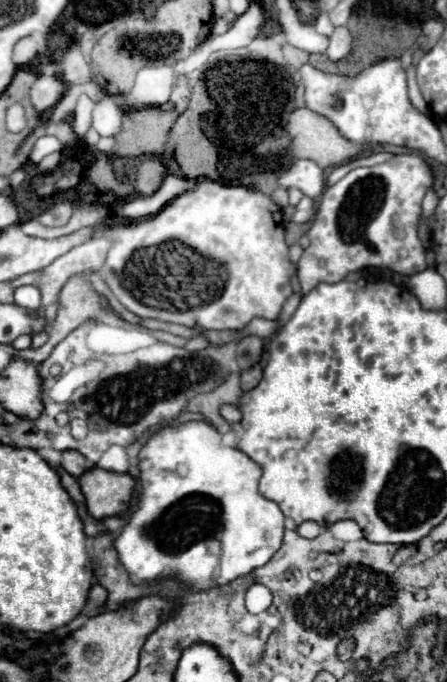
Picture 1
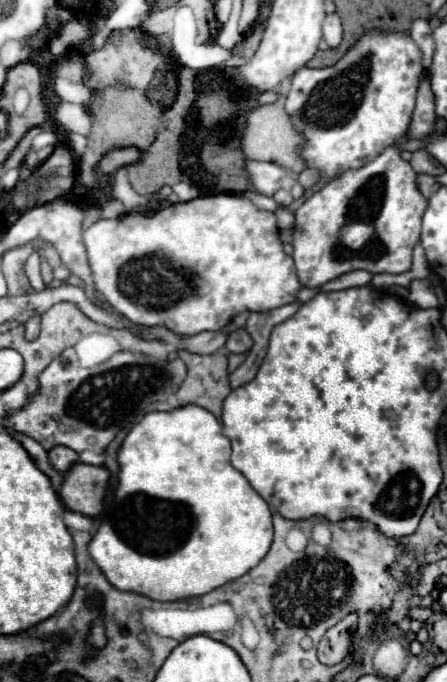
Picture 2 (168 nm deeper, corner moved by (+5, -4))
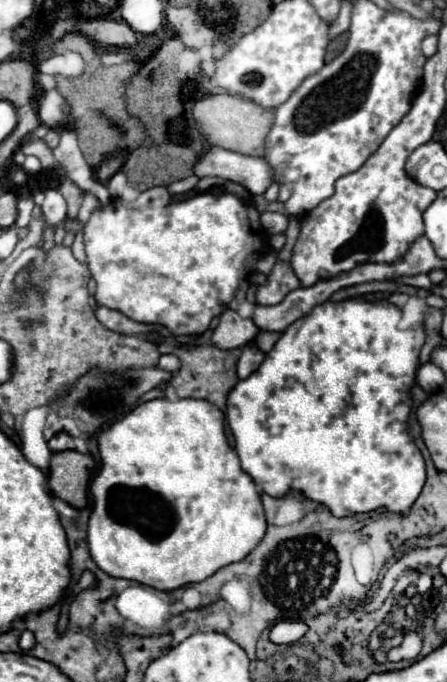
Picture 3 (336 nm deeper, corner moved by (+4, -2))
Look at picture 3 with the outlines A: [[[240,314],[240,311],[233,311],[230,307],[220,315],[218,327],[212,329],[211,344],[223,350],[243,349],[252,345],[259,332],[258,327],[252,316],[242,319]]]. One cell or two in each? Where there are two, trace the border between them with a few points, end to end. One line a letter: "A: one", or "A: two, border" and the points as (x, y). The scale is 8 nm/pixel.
A: one

